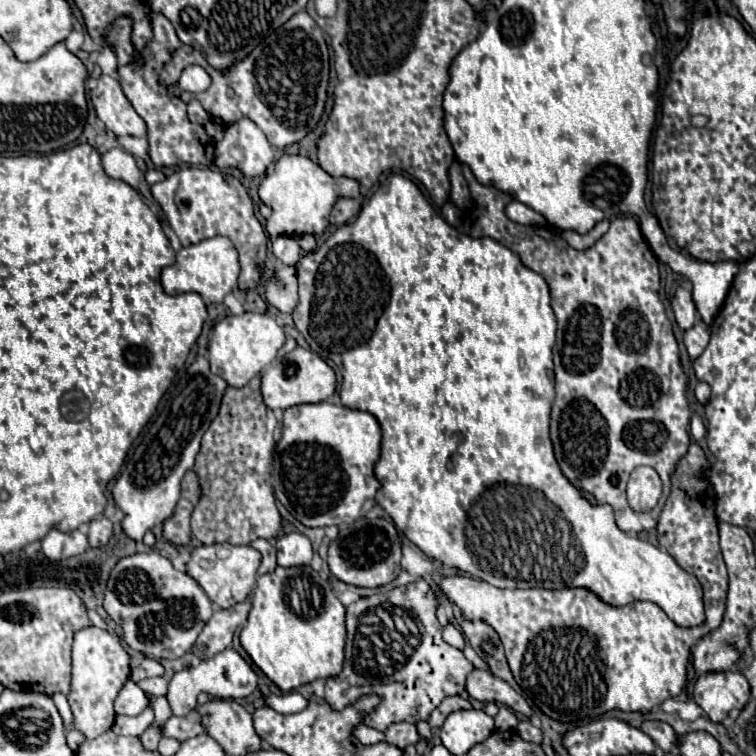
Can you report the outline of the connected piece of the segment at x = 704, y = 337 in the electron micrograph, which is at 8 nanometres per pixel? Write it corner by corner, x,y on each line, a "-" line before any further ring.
697,321
691,331
685,331
685,349
689,353
689,359
695,361
709,343
709,327
703,321

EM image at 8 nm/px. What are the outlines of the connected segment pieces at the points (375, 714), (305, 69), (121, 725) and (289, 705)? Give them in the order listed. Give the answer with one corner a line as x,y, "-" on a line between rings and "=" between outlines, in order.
417,579
415,583
403,587
403,607
413,611
423,625
421,643
413,649
413,655
405,655
397,645
387,645
377,629
365,625
363,615
369,609
369,599
361,599
361,603
347,607
347,643
343,671
325,681
325,701
331,709
345,709
365,695
379,695
381,703
363,717
363,723
377,731
385,731
391,723
399,721
427,721
431,711
437,709
447,695
453,697
465,691
465,677
473,671
473,665
459,649
447,645
441,639
443,627
435,617
435,593
423,579
=
307,13
293,15
283,27
279,27
279,31
271,33
259,47
255,47
243,63
235,63
227,75
209,67
205,57
191,45
181,45
173,51
171,61
163,65
159,81
165,87
175,85
187,65
201,65
211,75
211,87
203,93
183,91
179,97
185,103
197,99
220,125
231,125
241,117
249,117
275,147
297,143
317,127
323,115
329,81
329,49
323,31
=
147,707
147,711
143,711
143,715
137,717
115,717
115,725
111,727
117,735
129,735
129,737
139,737
143,735
145,729
149,729
155,723
155,715
153,709
=
293,691
293,693
283,693
283,695
269,695
267,705
273,707
275,711
287,715
287,713
297,713
297,711
307,709
309,701
301,693

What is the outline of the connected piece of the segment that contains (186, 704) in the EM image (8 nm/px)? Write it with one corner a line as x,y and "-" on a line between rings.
225,649
211,659
203,659
193,667
177,671
169,681
167,697
173,715
187,715
191,709
195,709
199,693
211,693
217,695
219,699
241,699
251,695
255,689
257,689
255,671
249,667
249,663
245,663
245,659
235,649

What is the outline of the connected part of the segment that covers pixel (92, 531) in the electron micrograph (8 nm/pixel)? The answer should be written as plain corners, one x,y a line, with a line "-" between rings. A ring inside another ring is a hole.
97,517
97,519
91,521
87,537
89,537
89,545
93,549
99,549
99,547
107,545
111,535
113,535
113,525
111,525
111,521
107,517

